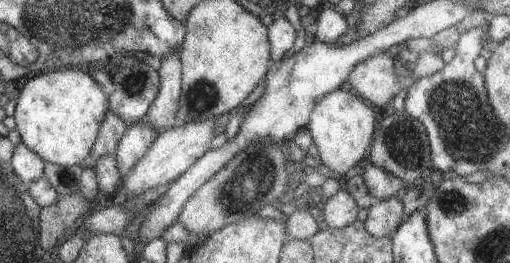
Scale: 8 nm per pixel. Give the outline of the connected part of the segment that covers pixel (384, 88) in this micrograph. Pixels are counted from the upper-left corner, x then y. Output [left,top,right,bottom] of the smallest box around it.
[347,51,401,110]

